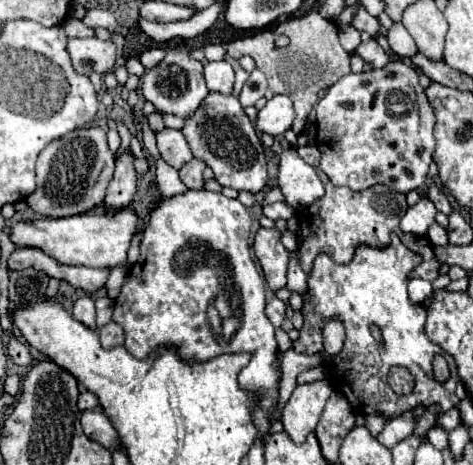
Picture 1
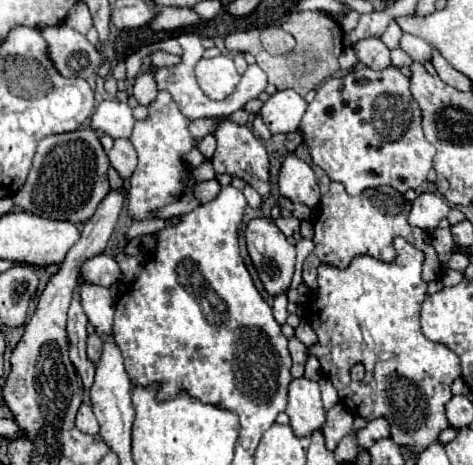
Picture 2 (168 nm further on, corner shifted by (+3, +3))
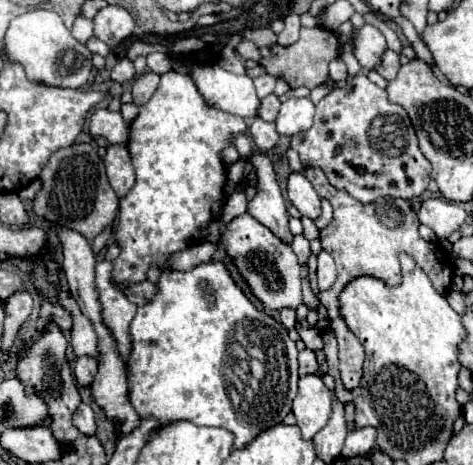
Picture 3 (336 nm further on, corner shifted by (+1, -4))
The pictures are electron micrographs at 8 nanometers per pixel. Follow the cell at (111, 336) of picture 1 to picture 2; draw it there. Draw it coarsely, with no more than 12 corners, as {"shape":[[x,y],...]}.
{"shape":[[88,337],[88,357],[96,365],[102,355],[102,337]]}

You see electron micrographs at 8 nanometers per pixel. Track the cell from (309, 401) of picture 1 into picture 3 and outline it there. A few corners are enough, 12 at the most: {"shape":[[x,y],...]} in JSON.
{"shape":[[320,376],[300,378],[292,412],[304,440],[326,426],[334,392]]}

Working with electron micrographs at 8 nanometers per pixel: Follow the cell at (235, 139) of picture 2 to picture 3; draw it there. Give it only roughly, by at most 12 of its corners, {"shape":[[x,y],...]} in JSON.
{"shape":[[262,154],[258,170],[258,194],[246,210],[290,244],[294,236],[272,164]]}

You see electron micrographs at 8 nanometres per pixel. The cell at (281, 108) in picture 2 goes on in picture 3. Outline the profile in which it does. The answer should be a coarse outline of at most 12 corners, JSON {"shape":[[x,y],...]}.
{"shape":[[310,98],[282,102],[276,128],[282,136],[308,130],[314,118]]}

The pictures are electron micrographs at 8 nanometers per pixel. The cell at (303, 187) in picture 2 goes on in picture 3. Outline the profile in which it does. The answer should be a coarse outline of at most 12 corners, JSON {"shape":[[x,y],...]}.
{"shape":[[304,174],[288,178],[288,198],[306,218],[322,212],[320,196]]}

